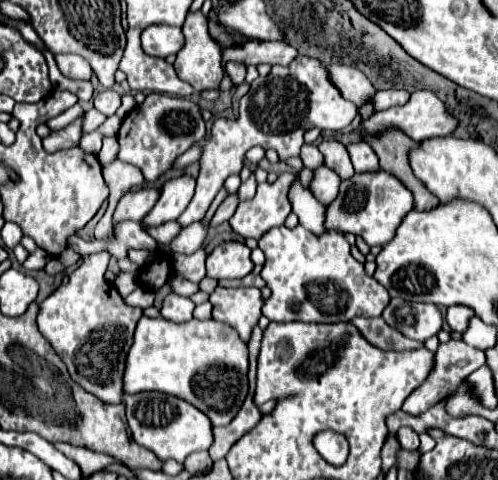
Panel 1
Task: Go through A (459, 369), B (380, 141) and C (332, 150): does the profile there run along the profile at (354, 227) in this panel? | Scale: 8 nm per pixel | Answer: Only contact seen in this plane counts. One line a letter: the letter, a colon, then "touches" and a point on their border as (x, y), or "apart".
A: apart
B: touches (401, 183)
C: touches (348, 178)

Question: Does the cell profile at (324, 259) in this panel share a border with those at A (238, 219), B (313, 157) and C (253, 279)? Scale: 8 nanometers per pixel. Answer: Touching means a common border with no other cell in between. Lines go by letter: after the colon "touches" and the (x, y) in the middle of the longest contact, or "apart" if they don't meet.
A: touches (270, 229)
B: apart
C: touches (263, 279)

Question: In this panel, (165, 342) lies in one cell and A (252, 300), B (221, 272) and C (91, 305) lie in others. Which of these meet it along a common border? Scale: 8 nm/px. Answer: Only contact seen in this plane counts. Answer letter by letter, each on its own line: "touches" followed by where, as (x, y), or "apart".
A: touches (231, 327)
B: apart
C: touches (128, 353)

